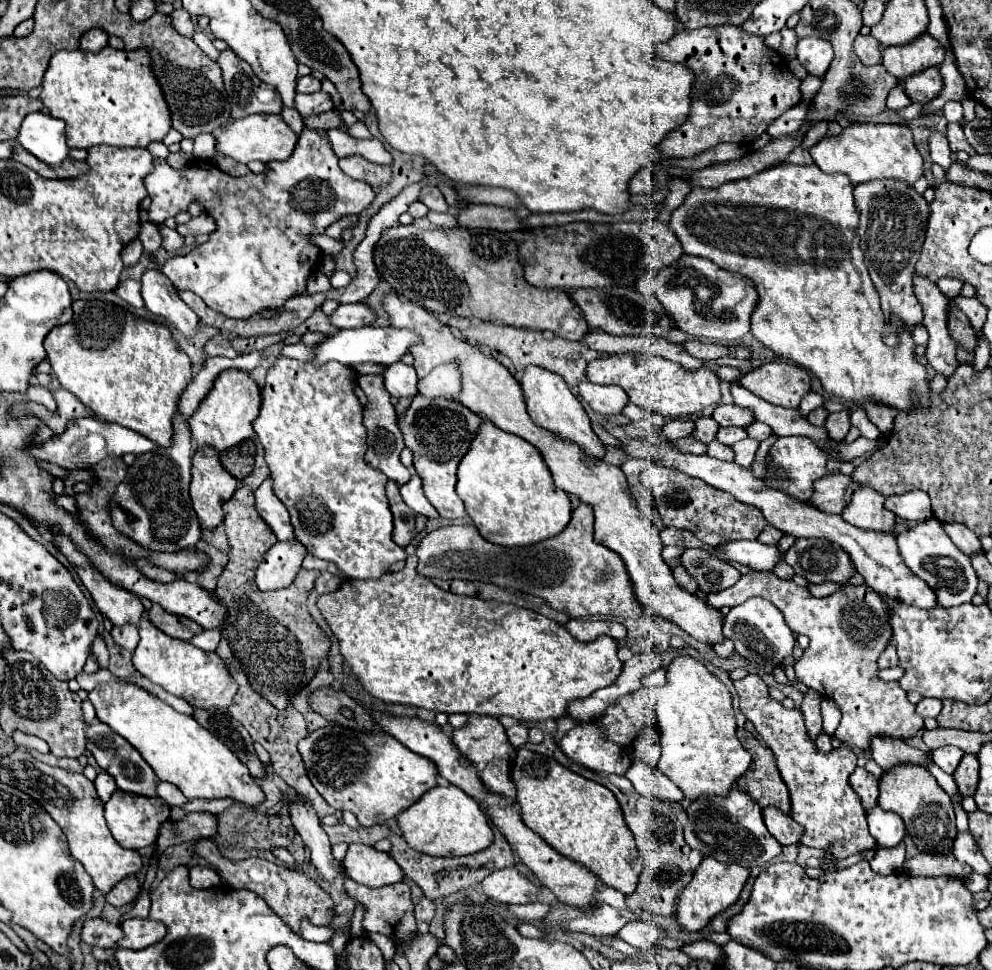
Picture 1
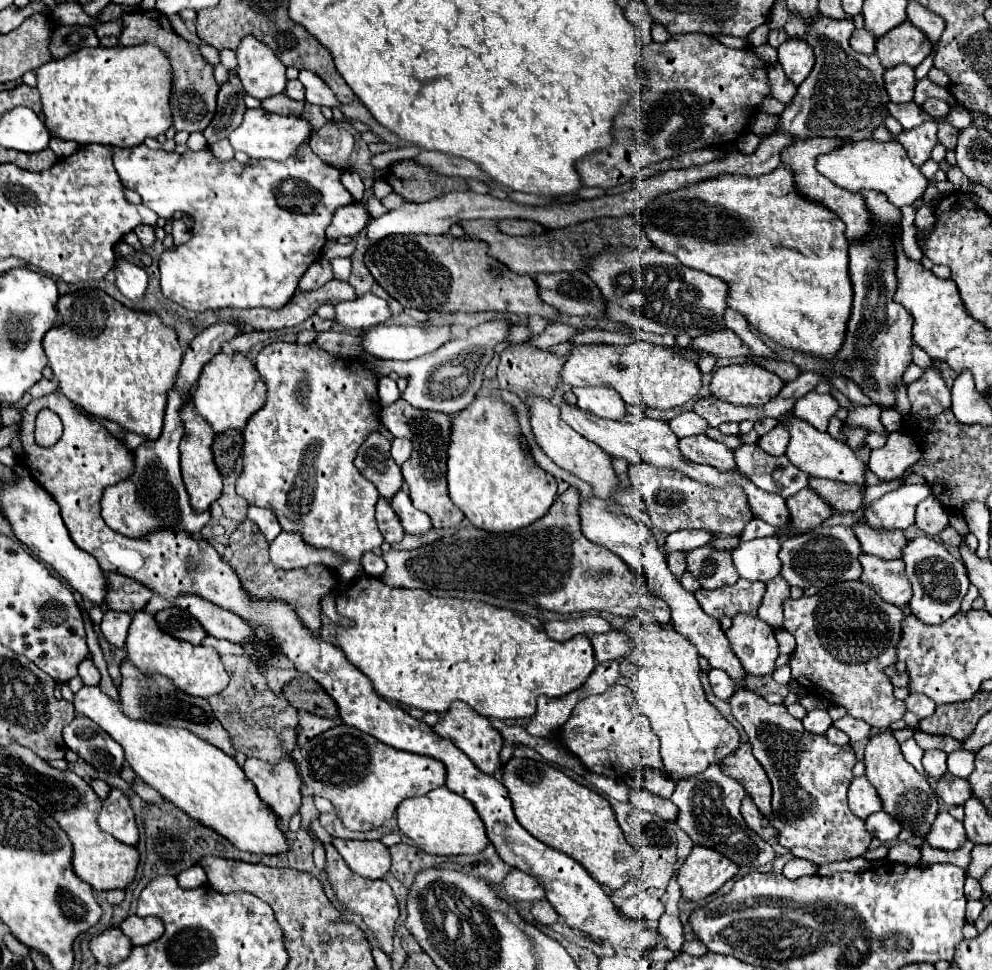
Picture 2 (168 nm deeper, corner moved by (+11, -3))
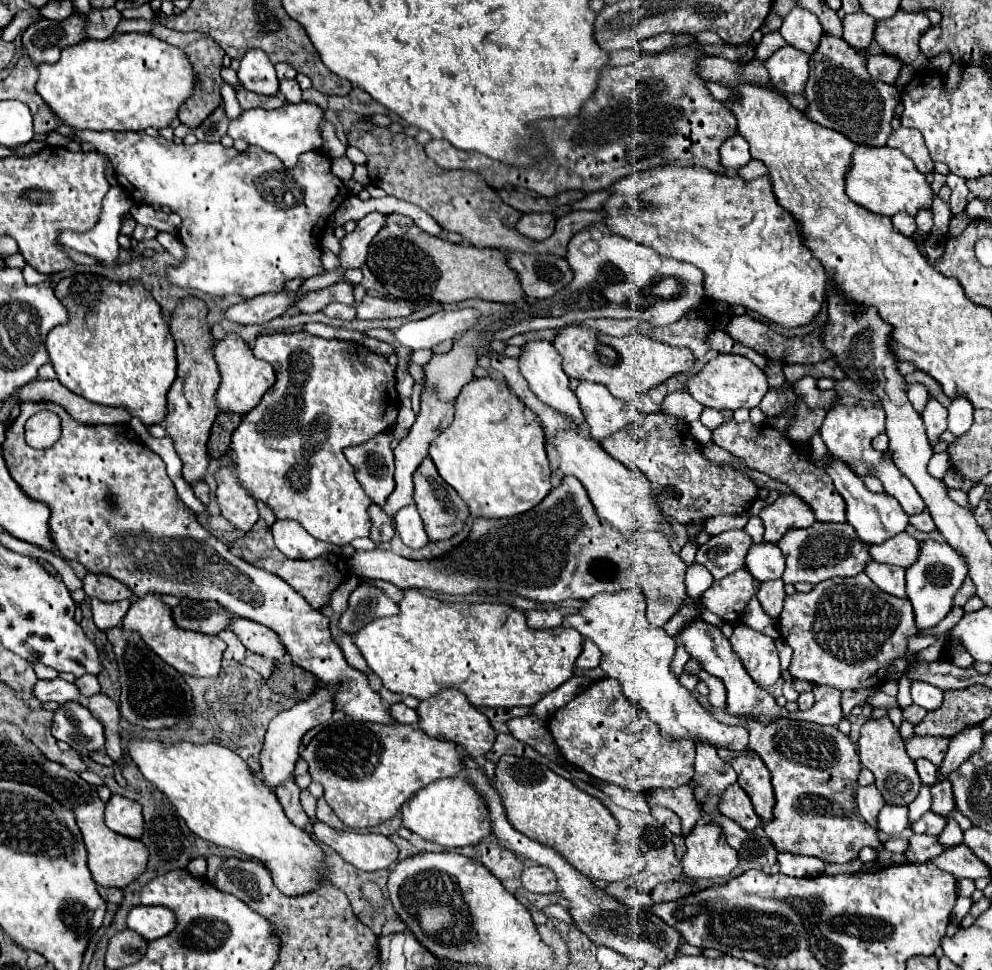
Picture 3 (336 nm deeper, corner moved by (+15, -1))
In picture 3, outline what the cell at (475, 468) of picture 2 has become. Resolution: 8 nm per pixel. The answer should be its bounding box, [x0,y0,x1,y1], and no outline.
[430,376,552,518]

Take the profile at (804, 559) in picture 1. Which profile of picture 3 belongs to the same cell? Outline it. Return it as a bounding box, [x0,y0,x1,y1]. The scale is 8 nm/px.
[778,522,872,584]

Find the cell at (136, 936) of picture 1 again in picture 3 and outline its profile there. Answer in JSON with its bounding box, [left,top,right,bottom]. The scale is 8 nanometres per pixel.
[128,906,176,940]

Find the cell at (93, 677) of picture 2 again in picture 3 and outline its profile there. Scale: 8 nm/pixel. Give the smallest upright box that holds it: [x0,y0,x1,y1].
[74,674,100,698]

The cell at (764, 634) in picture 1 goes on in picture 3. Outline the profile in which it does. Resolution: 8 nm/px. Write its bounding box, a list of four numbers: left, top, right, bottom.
[730,624,780,688]

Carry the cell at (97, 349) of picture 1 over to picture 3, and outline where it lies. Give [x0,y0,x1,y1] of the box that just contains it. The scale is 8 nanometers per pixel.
[46,274,176,426]

